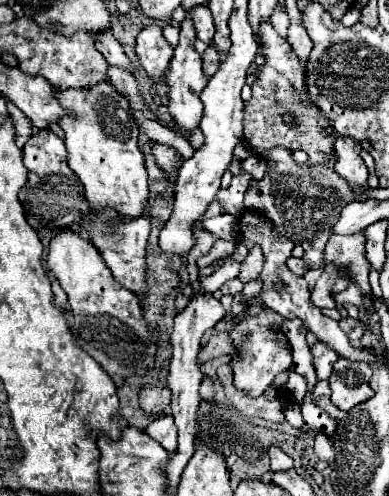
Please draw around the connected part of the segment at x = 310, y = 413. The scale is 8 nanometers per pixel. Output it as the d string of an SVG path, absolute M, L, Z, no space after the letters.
M311 393L305 395L305 399L303 399L303 403L301 403L301 413L303 413L305 423L307 423L309 429L313 429L313 431L321 431L321 433L325 433L325 435L331 435L331 433L335 431L335 427L337 427L338 423L335 419L331 419L325 411L317 409L317 407L311 403Z

